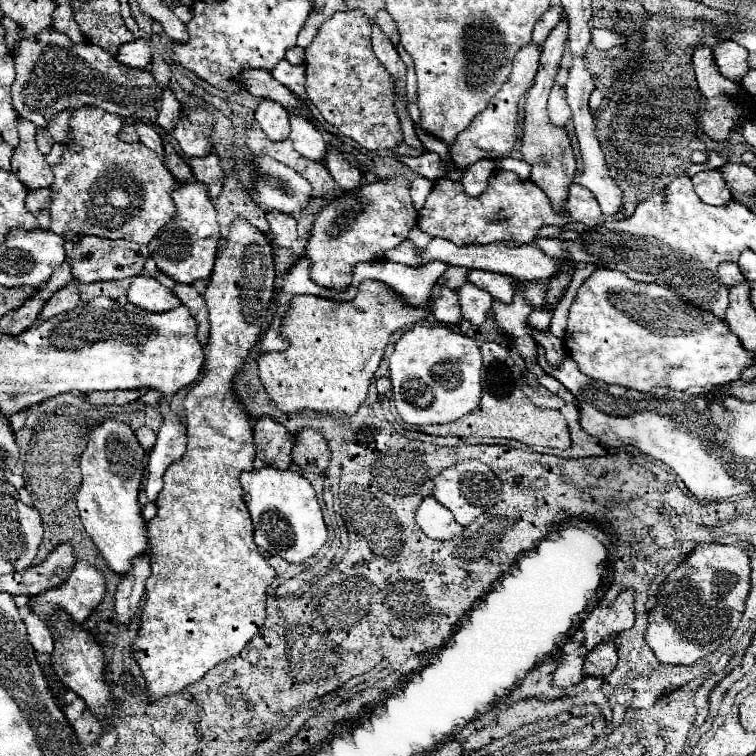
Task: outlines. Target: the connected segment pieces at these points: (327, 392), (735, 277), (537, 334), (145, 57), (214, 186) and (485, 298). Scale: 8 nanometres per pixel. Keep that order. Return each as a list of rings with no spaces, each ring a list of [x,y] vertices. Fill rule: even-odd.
[[[364,282],[352,302],[334,302],[318,296],[296,296],[282,324],[282,334],[290,340],[290,346],[284,352],[268,352],[258,358],[260,380],[282,412],[290,414],[308,408],[318,412],[340,410],[346,414],[354,414],[366,400],[368,386],[380,366],[390,336],[404,326],[412,326],[420,320],[426,320],[428,314],[430,310],[422,312],[412,306],[406,306],[400,296],[396,296],[396,292],[388,290],[380,282]]]
[[[722,262],[718,266],[718,276],[726,286],[732,286],[732,284],[744,280],[744,276],[740,274],[740,268],[738,268],[736,262]]]
[[[534,328],[534,340],[546,350],[546,360],[552,366],[560,366],[562,356],[564,356],[562,340],[556,338],[552,332],[544,332],[544,330],[536,330],[536,328]]]
[[[134,40],[134,42],[120,46],[116,58],[126,66],[146,68],[152,60],[152,50],[150,50],[150,44],[146,40]]]
[[[210,152],[204,158],[190,158],[188,160],[194,176],[198,178],[198,182],[208,186],[208,192],[212,198],[220,196],[222,192],[222,178],[224,178],[224,170],[220,166],[220,156]]]
[[[470,282],[464,284],[458,290],[460,306],[462,306],[462,318],[472,324],[482,324],[488,318],[488,312],[492,310],[492,296],[486,290],[480,290],[478,286],[472,286]]]

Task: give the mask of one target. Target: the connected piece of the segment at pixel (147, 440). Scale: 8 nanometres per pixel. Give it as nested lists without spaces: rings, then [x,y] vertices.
[[[146,426],[138,428],[138,430],[136,430],[136,436],[138,436],[138,442],[140,442],[140,446],[142,446],[144,450],[152,448],[154,442],[156,442],[156,434],[154,434],[150,428],[146,428]]]

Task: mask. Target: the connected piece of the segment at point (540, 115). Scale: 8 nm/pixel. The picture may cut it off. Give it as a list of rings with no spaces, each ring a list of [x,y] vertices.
[[[562,18],[560,24],[552,30],[552,34],[546,38],[546,42],[542,46],[540,68],[538,68],[538,74],[534,78],[534,86],[526,92],[522,146],[520,146],[522,160],[526,160],[532,166],[530,180],[548,194],[548,198],[552,200],[552,206],[558,212],[562,210],[562,202],[566,200],[568,186],[572,184],[572,178],[574,178],[574,152],[572,152],[566,130],[564,128],[556,130],[556,126],[552,126],[552,122],[548,118],[548,110],[546,110],[546,100],[548,100],[550,88],[554,86],[554,78],[556,78],[556,72],[558,72],[558,66],[560,66],[560,60],[562,60],[566,34],[568,34],[568,26],[566,26],[566,18]]]

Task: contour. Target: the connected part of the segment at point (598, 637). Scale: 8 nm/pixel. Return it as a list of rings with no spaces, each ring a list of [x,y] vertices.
[[[622,590],[614,600],[600,602],[584,620],[584,646],[592,650],[610,634],[620,634],[634,626],[634,590]]]

